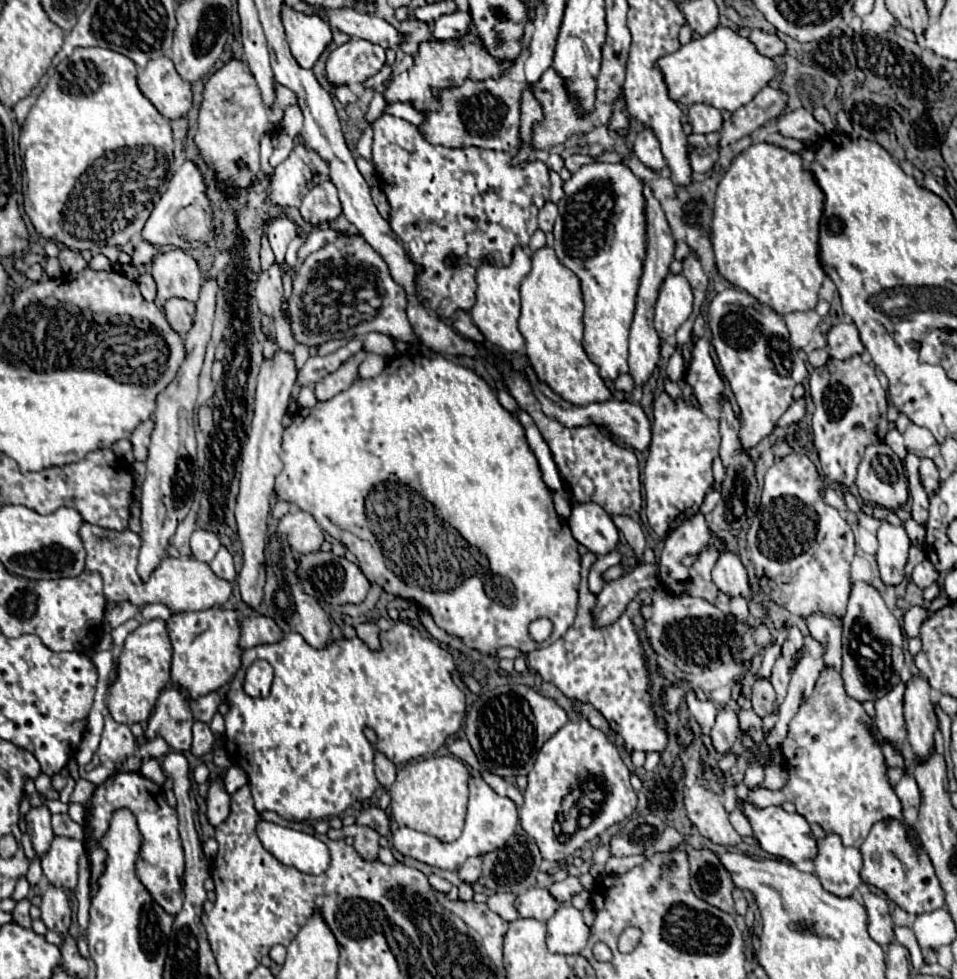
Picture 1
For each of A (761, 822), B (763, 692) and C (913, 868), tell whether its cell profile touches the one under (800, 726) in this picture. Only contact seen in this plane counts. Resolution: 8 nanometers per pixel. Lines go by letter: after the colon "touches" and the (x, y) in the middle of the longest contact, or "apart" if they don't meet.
A: touches (762, 806)
B: apart
C: touches (884, 821)

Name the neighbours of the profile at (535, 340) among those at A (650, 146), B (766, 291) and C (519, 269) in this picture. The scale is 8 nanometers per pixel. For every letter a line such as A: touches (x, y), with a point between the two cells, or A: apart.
A: apart
B: apart
C: touches (520, 304)

